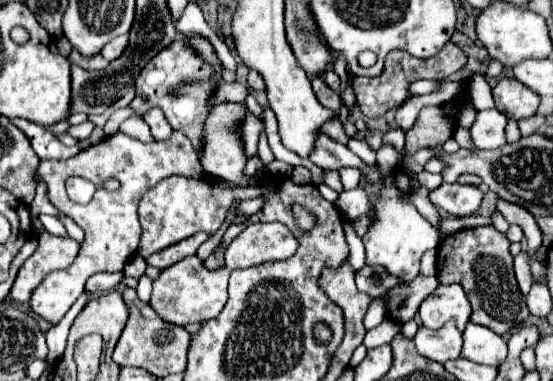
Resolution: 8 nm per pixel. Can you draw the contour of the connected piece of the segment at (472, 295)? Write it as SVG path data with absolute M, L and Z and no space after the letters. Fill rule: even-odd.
M493 225L465 229L465 231L447 235L437 247L437 251L439 251L439 257L437 257L439 283L445 283L445 285L459 283L465 289L473 307L473 313L469 319L471 323L485 325L493 329L495 333L503 335L527 319L529 309L513 275L509 239L501 231L497 231Z

